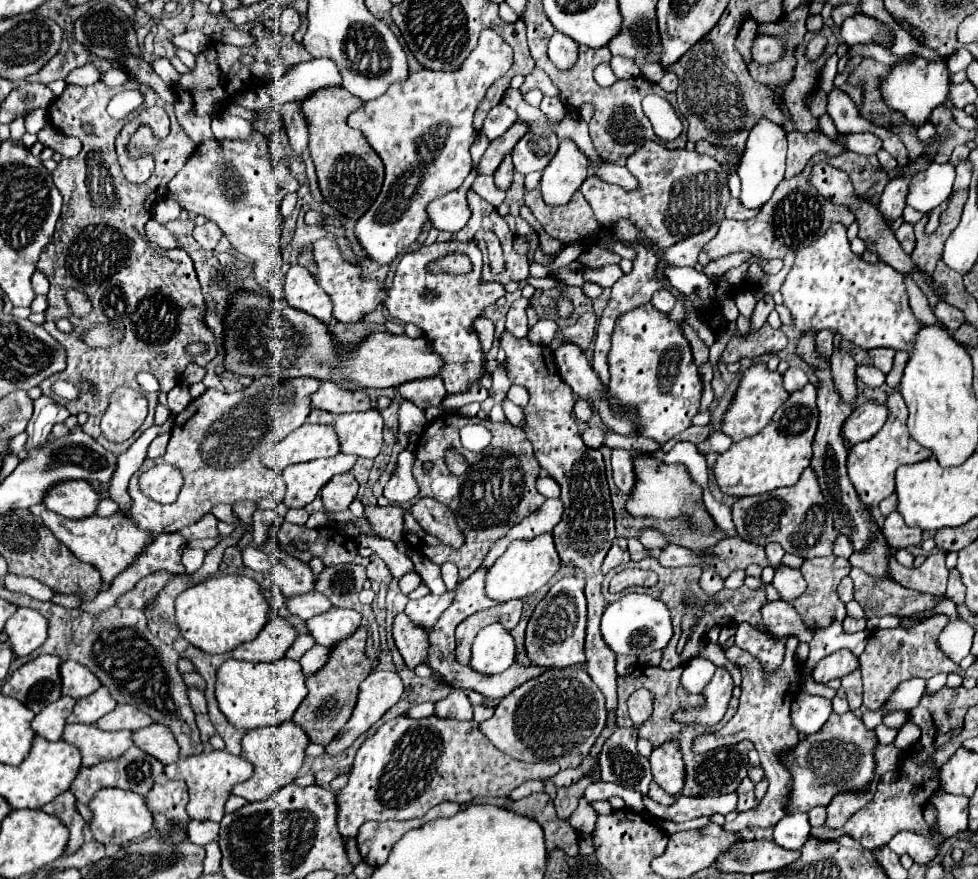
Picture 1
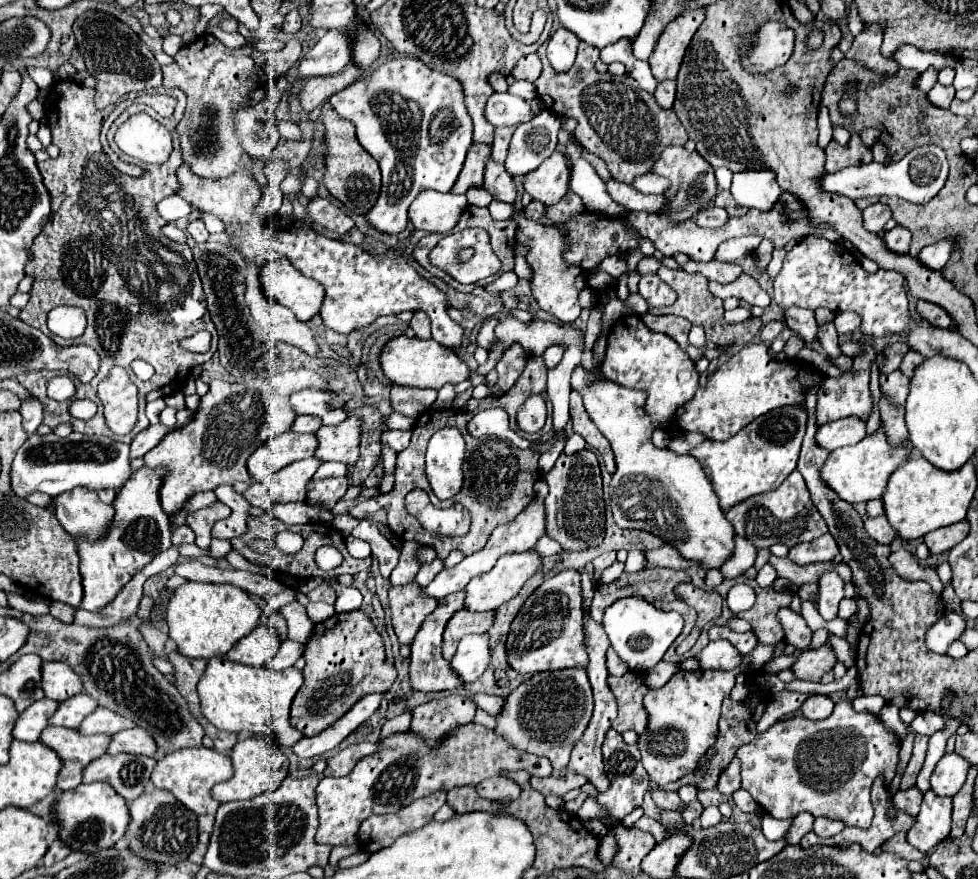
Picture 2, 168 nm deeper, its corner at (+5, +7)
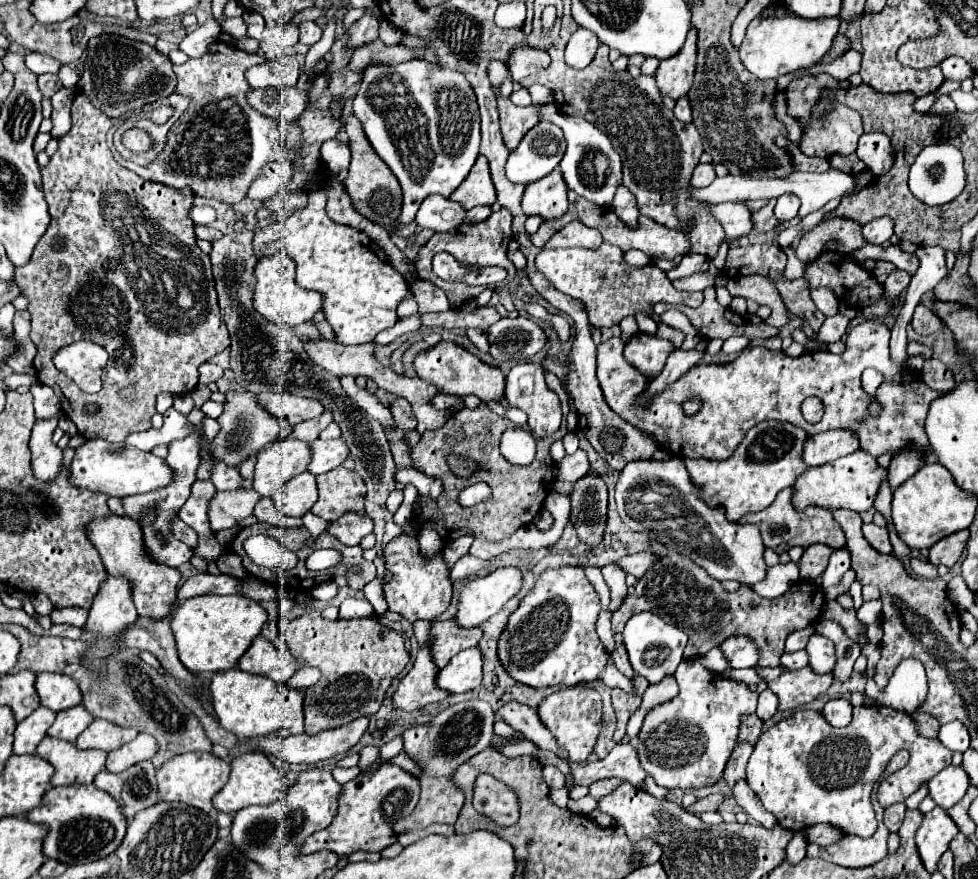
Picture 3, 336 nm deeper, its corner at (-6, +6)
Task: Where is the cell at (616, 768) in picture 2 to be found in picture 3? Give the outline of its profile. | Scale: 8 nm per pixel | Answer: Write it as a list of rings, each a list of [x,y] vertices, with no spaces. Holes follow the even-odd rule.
[[[617,744],[601,762],[587,762],[585,766],[571,768],[571,778],[575,786],[583,786],[583,776],[589,782],[597,782],[603,778],[623,778],[639,786],[647,774],[639,766],[635,748],[631,744]]]

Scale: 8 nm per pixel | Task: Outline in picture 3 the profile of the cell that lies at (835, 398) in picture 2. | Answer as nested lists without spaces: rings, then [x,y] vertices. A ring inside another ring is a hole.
[[[877,318],[851,328],[843,354],[813,350],[791,358],[785,352],[771,352],[763,346],[747,348],[733,362],[693,366],[661,394],[651,396],[647,406],[641,404],[641,396],[645,394],[649,380],[625,360],[623,348],[625,342],[621,338],[611,338],[597,348],[597,380],[605,402],[623,420],[647,434],[659,448],[673,456],[725,460],[739,446],[747,430],[763,420],[791,422],[807,430],[809,436],[835,428],[851,430],[859,438],[859,448],[873,458],[879,458],[885,452],[895,456],[907,446],[917,448],[925,460],[933,454],[925,434],[925,418],[929,404],[945,392],[931,390],[915,368],[899,368],[893,364],[889,354],[889,328]],[[865,368],[875,368],[885,374],[885,382],[877,388],[875,396],[865,394],[861,388],[861,374]],[[687,396],[703,396],[703,408],[699,414],[683,414],[679,406]],[[809,396],[823,402],[825,414],[819,424],[803,420],[801,402]],[[873,400],[881,404],[879,416],[869,414],[869,404]]]

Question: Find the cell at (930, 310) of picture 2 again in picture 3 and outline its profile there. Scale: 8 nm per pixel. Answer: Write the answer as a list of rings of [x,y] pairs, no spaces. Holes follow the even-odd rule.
[[[919,304],[915,308],[915,314],[913,314],[913,320],[911,320],[911,326],[917,334],[921,336],[927,336],[927,334],[933,334],[937,330],[941,330],[943,322],[937,318],[937,314],[933,310],[929,310],[927,306]]]

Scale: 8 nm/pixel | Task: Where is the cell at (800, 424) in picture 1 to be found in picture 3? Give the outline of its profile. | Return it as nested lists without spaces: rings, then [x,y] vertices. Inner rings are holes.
[[[767,420],[751,428],[727,460],[707,462],[685,458],[683,462],[693,486],[699,488],[699,498],[711,508],[721,506],[729,522],[739,522],[739,518],[749,512],[765,510],[783,488],[789,488],[791,482],[803,474],[805,466],[801,456],[805,440],[807,434],[801,428],[787,422]]]

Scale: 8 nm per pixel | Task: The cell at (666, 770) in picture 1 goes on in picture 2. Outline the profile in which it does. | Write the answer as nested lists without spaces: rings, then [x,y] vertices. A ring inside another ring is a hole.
[[[758,645],[734,671],[678,671],[664,687],[654,689],[644,697],[644,707],[648,709],[650,721],[646,733],[638,737],[638,747],[644,769],[648,771],[652,783],[662,787],[696,769],[698,759],[704,757],[706,749],[714,743],[718,733],[720,705],[722,699],[730,695],[736,675],[762,667],[764,661],[772,657],[772,649],[772,645]]]

